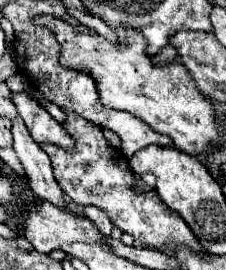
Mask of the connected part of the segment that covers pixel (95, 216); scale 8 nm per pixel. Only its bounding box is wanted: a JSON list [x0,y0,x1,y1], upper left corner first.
[83,207,113,235]

